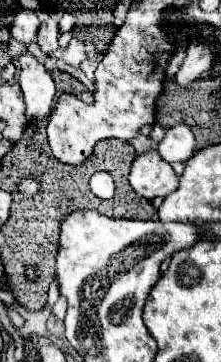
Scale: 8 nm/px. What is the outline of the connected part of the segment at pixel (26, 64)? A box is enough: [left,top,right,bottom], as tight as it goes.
[18,51,54,121]

